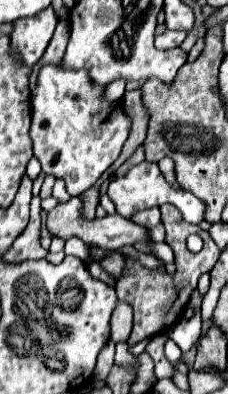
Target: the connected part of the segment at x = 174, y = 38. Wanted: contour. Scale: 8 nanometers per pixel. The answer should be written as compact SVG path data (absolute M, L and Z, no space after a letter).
M164 31L162 35L156 37L156 47L158 49L172 49L172 47L178 47L182 41L184 41L186 33L180 33L180 31Z

